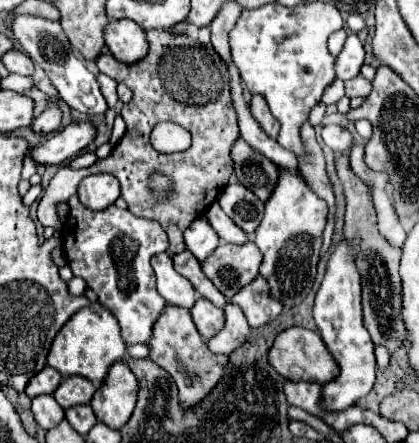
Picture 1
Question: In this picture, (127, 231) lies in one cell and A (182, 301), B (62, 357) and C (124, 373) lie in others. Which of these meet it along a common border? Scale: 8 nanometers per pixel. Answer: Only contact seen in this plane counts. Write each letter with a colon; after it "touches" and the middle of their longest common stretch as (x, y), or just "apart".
A: touches (155, 277)
B: touches (118, 325)
C: apart

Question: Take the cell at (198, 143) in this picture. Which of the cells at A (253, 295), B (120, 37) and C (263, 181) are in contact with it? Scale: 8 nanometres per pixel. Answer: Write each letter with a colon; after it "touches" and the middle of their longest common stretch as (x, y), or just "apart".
A: apart
B: touches (137, 61)
C: touches (231, 155)

